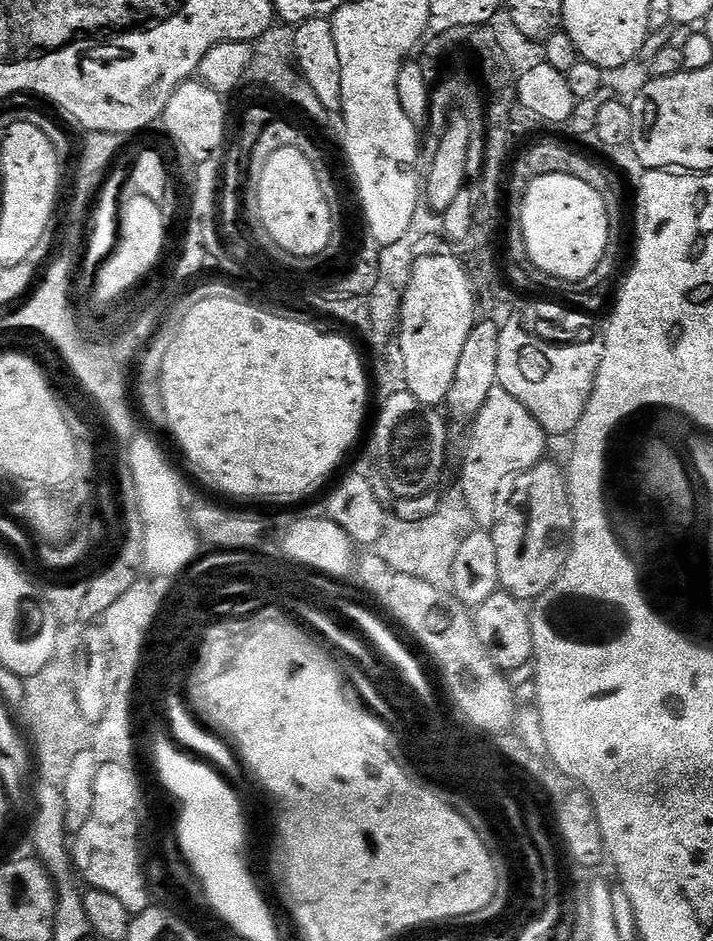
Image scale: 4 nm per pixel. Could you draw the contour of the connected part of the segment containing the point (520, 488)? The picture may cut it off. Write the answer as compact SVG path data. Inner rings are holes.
M545 458L515 477L516 489L502 508L502 515L491 529L498 550L500 587L514 598L531 602L562 574L572 548L572 507L568 497L568 478L563 467Z

